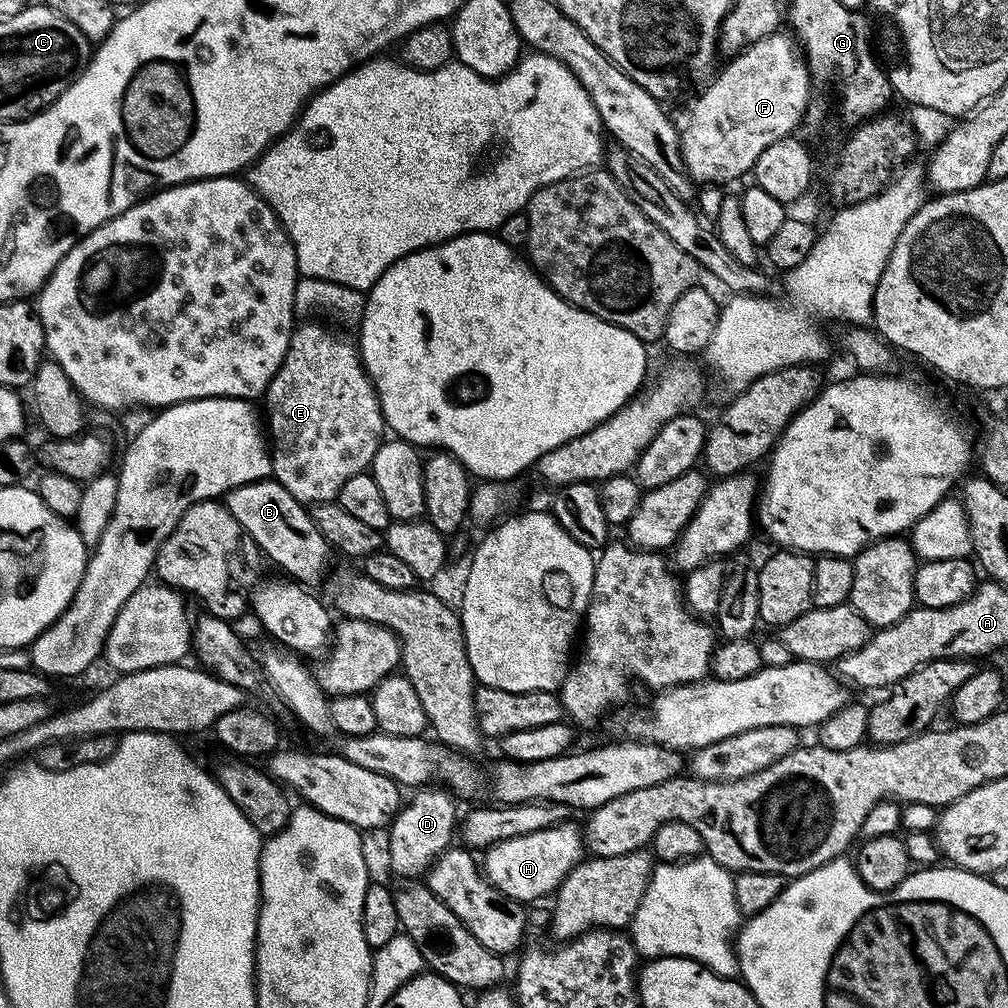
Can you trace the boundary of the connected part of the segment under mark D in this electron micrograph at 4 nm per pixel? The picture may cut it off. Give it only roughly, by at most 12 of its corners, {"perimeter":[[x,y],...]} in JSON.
{"perimeter":[[413,791],[386,832],[388,864],[423,877],[458,832],[457,801]]}

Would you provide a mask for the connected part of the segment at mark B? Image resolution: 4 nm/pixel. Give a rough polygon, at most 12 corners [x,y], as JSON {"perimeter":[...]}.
{"perimeter":[[276,479],[233,488],[245,537],[305,586],[323,578],[326,538]]}

